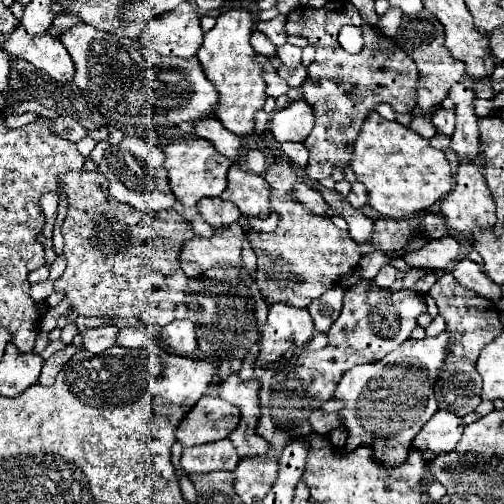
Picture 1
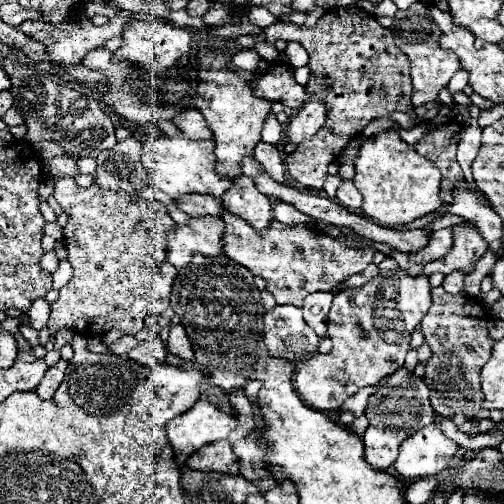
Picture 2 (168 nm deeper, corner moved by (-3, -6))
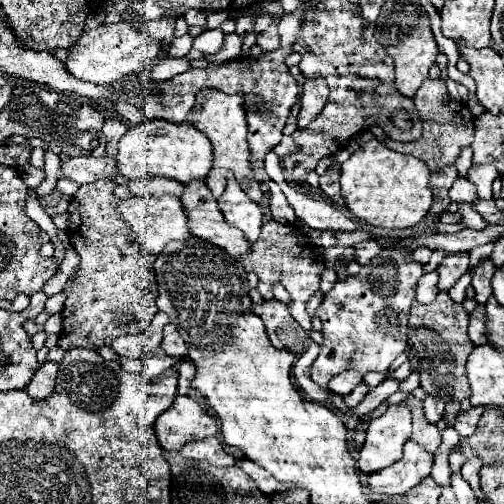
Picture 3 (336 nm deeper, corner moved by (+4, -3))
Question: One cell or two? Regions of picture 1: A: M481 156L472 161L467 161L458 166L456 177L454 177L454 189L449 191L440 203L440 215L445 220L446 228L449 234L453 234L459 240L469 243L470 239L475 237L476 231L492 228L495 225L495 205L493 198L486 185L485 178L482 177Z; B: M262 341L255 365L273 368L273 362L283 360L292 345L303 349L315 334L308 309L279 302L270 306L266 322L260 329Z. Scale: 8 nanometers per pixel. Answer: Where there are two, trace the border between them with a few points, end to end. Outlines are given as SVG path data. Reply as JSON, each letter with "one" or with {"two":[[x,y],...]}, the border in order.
{"A":"one","B":"one"}

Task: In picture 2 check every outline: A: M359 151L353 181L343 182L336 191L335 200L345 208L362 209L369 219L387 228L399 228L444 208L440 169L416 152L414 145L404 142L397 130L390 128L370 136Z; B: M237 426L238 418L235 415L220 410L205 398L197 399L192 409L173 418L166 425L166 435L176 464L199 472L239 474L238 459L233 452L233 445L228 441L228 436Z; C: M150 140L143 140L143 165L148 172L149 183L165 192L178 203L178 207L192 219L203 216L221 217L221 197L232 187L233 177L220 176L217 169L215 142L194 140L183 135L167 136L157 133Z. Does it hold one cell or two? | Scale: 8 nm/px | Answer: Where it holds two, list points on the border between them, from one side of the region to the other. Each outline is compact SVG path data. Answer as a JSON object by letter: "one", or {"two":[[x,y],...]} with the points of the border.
{"A":{"two":[[353,181],[353,185],[362,197],[361,208]]},"B":{"two":[[227,439],[220,439],[203,445],[187,459],[184,463],[185,466]]},"C":{"two":[[174,199],[188,193],[214,195],[220,199]]}}

